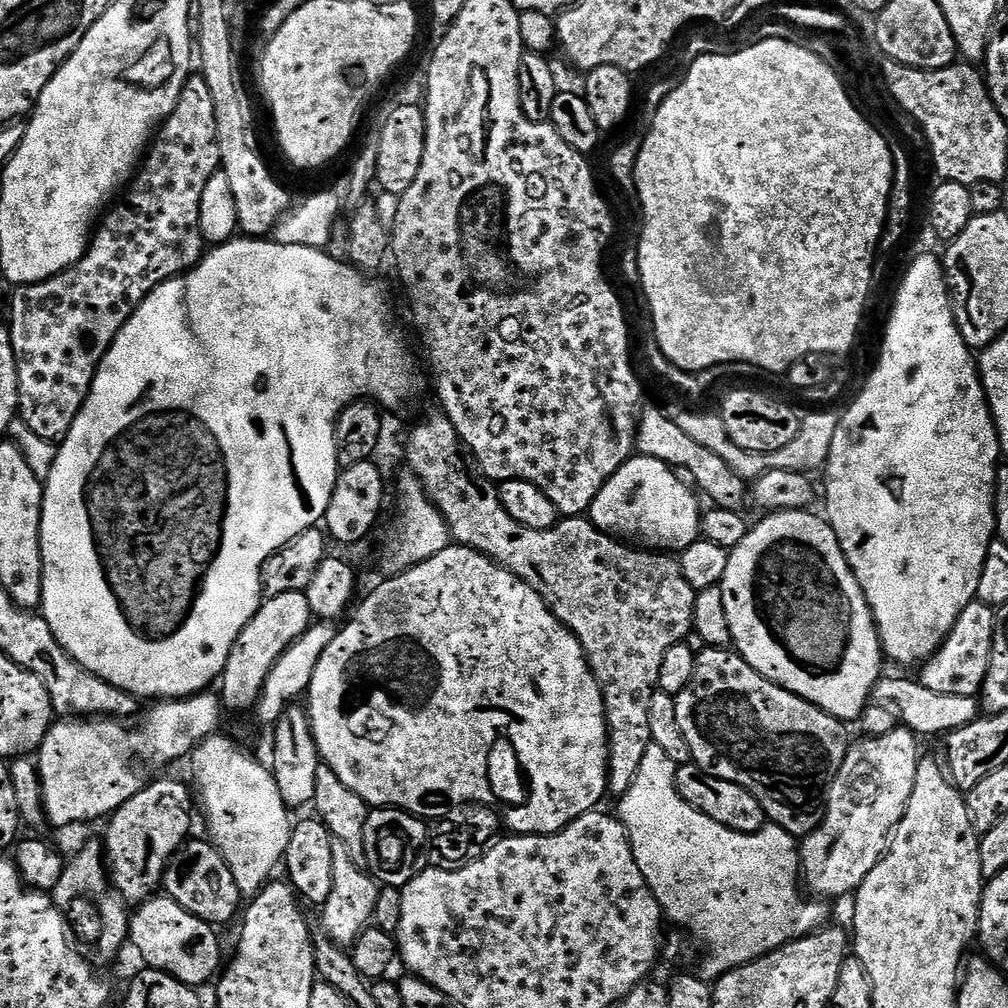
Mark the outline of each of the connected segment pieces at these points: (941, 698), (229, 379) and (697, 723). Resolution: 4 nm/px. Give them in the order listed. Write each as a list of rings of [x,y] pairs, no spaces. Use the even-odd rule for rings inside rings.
[[[881,675],[872,687],[872,694],[879,703],[888,705],[896,713],[903,727],[915,732],[920,738],[958,730],[977,720],[982,712],[982,704],[977,697],[961,698],[958,694],[938,694],[934,690],[926,690],[926,686],[922,686],[916,678],[903,680],[900,676]]]
[[[233,238],[227,244],[215,245],[201,259],[195,268],[187,274],[181,274],[167,280],[165,284],[158,285],[154,291],[136,307],[136,313],[122,326],[122,330],[116,335],[116,341],[110,346],[110,350],[104,355],[104,361],[96,371],[96,377],[92,383],[92,389],[88,395],[88,401],[82,406],[74,426],[70,426],[67,436],[59,441],[56,449],[56,461],[50,470],[48,479],[44,484],[44,509],[42,510],[42,522],[40,523],[40,549],[42,550],[42,562],[44,563],[44,602],[42,615],[44,621],[50,626],[54,638],[90,674],[110,682],[110,686],[118,686],[123,692],[128,692],[137,698],[144,696],[156,696],[161,701],[179,700],[185,696],[194,696],[197,692],[205,691],[209,686],[215,685],[224,675],[224,667],[230,658],[230,650],[242,634],[244,627],[254,618],[256,611],[260,609],[264,596],[264,563],[273,556],[279,548],[284,548],[302,530],[317,527],[323,521],[326,510],[330,506],[330,498],[334,494],[336,480],[342,471],[342,465],[336,453],[336,420],[340,411],[347,404],[355,404],[358,400],[367,398],[385,409],[396,408],[407,400],[412,400],[424,388],[424,376],[420,373],[420,364],[416,361],[414,353],[408,349],[404,336],[396,328],[391,328],[384,319],[388,316],[388,304],[380,293],[376,284],[367,284],[365,273],[351,263],[335,260],[327,256],[327,251],[319,248],[307,248],[306,246],[290,246],[278,244],[272,238]]]
[[[707,647],[703,653],[697,655],[694,674],[690,678],[686,690],[682,690],[675,698],[678,730],[682,730],[682,738],[686,738],[686,746],[690,746],[691,763],[706,770],[706,774],[714,774],[714,778],[726,778],[726,782],[734,782],[738,786],[750,790],[750,794],[754,794],[754,798],[758,798],[765,817],[792,836],[806,837],[821,824],[824,820],[824,805],[828,799],[828,787],[834,782],[850,747],[850,739],[848,740],[847,734],[844,733],[845,721],[834,718],[826,710],[811,704],[809,700],[804,700],[798,694],[778,686],[772,680],[767,680],[762,674],[758,674],[758,670],[749,666],[739,652],[728,648]]]

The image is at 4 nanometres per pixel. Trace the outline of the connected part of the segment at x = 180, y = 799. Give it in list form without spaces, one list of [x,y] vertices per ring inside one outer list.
[[[164,778],[153,779],[151,784],[147,784],[144,789],[138,794],[134,794],[134,798],[130,798],[121,806],[118,811],[113,812],[110,819],[107,821],[108,833],[102,836],[102,843],[104,845],[104,855],[106,857],[106,867],[108,869],[108,879],[112,881],[112,885],[120,892],[120,897],[129,905],[139,906],[145,900],[151,900],[153,896],[157,895],[158,889],[164,882],[164,867],[168,865],[168,859],[181,848],[189,839],[190,833],[188,831],[192,828],[192,800],[194,804],[194,796],[188,793],[188,788],[180,780],[160,780]]]

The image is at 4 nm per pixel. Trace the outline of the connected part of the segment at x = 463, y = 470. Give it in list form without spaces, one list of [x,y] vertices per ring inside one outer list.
[[[432,414],[425,422],[416,425],[411,430],[406,442],[404,456],[408,459],[407,471],[420,479],[420,485],[424,488],[424,493],[432,499],[432,503],[442,514],[442,518],[448,527],[449,537],[457,545],[481,552],[482,555],[490,557],[495,564],[501,564],[503,568],[510,570],[518,578],[522,578],[522,582],[530,585],[548,603],[548,608],[556,615],[558,622],[565,624],[578,638],[584,656],[587,658],[589,666],[592,667],[594,678],[602,690],[604,713],[608,719],[608,792],[611,795],[614,794],[613,797],[616,798],[623,796],[627,788],[634,782],[634,774],[638,772],[638,766],[642,764],[642,754],[646,754],[648,747],[653,744],[652,735],[650,734],[650,698],[658,691],[662,658],[666,658],[666,650],[670,650],[670,646],[683,644],[686,636],[693,630],[692,619],[694,618],[696,591],[692,589],[690,582],[686,582],[686,578],[680,569],[679,559],[659,550],[641,550],[639,547],[629,546],[627,543],[617,540],[615,536],[600,531],[588,518],[564,518],[554,527],[546,530],[530,530],[530,526],[522,526],[522,522],[514,522],[514,518],[510,518],[510,514],[506,514],[506,506],[502,506],[499,487],[480,471],[480,467],[476,465],[476,460],[471,452],[464,447],[459,434],[454,430],[453,423],[450,422],[448,416],[443,414],[437,414],[437,416]]]

